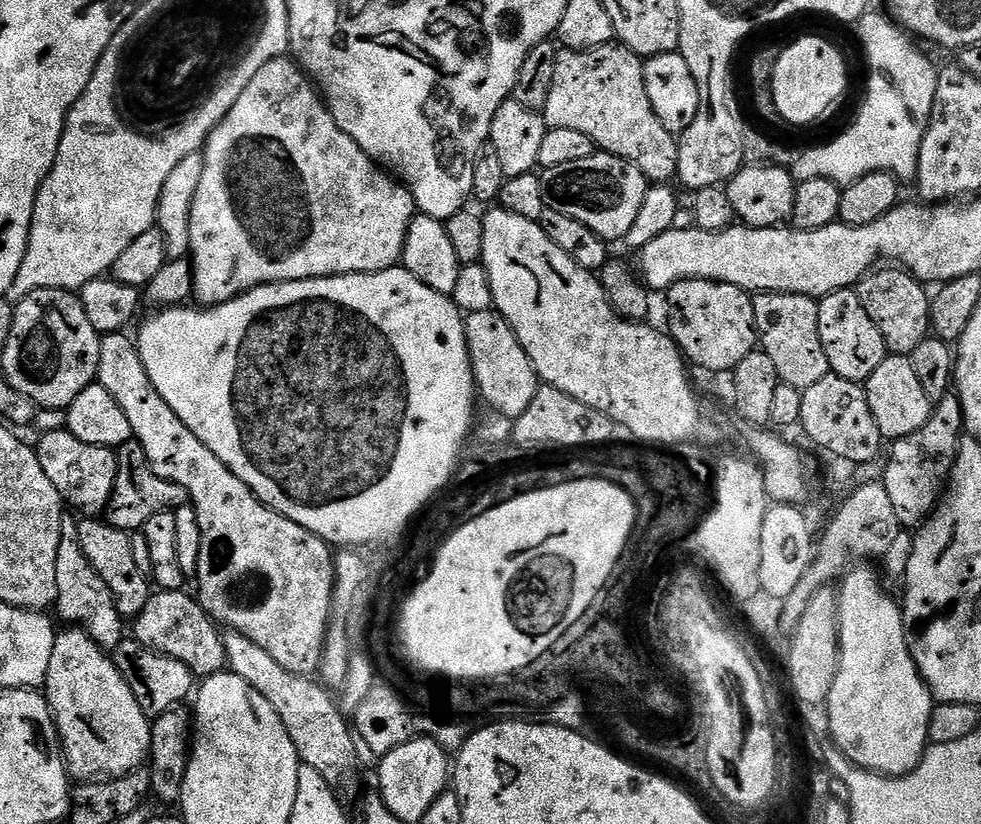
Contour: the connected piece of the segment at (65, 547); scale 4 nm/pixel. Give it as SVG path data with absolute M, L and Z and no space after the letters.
M65 515L58 542L58 598L54 612L57 617L60 615L65 620L65 625L84 629L90 638L94 638L98 647L111 650L126 638L126 618L116 608L114 594L110 594L110 586L102 582L102 574L98 574L98 570L90 566L90 558L86 558L86 550L82 550L80 545L79 529L77 517Z

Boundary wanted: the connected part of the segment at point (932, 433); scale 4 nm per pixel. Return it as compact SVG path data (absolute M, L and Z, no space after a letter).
M950 394L935 401L932 417L920 430L914 430L914 434L891 445L892 453L888 456L882 483L886 494L890 494L890 506L894 506L894 514L898 514L901 529L919 529L920 525L932 515L932 509L939 504L940 497L944 494L964 431L960 398Z

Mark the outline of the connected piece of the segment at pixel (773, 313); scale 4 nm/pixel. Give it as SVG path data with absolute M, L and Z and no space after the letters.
M761 292L752 296L752 305L759 347L770 354L770 359L778 369L780 383L803 393L814 386L814 382L822 382L822 378L831 373L832 367L826 358L826 350L822 350L822 338L818 338L820 306L813 297Z

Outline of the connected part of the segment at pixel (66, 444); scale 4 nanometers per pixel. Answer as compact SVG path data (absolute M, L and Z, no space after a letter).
M54 430L43 433L41 440L34 444L36 457L50 478L54 490L64 500L69 509L88 518L96 518L107 509L110 498L114 494L114 484L118 478L118 455L113 449L102 446L90 446L90 442L82 442L82 438L74 438L67 430Z

